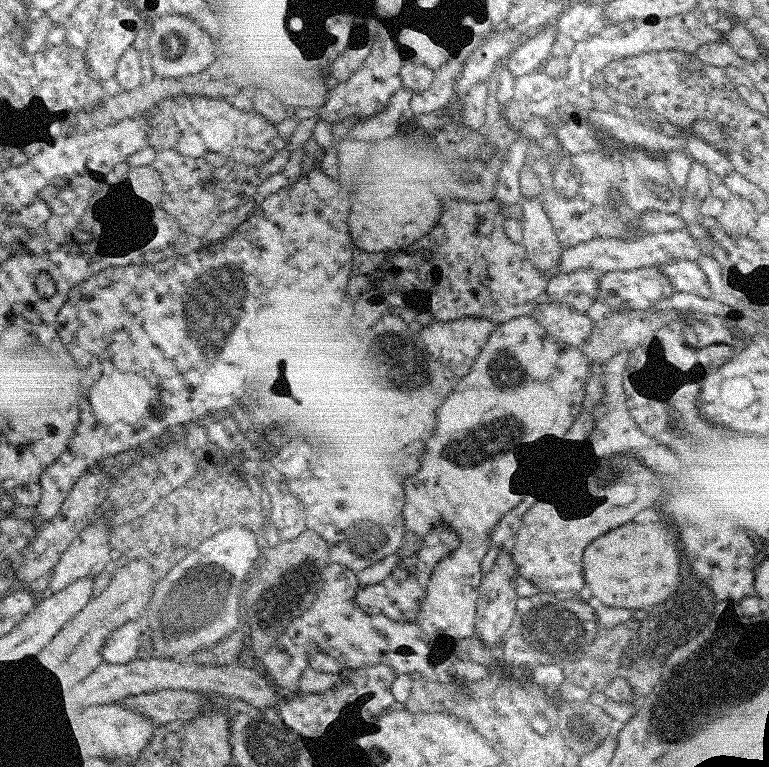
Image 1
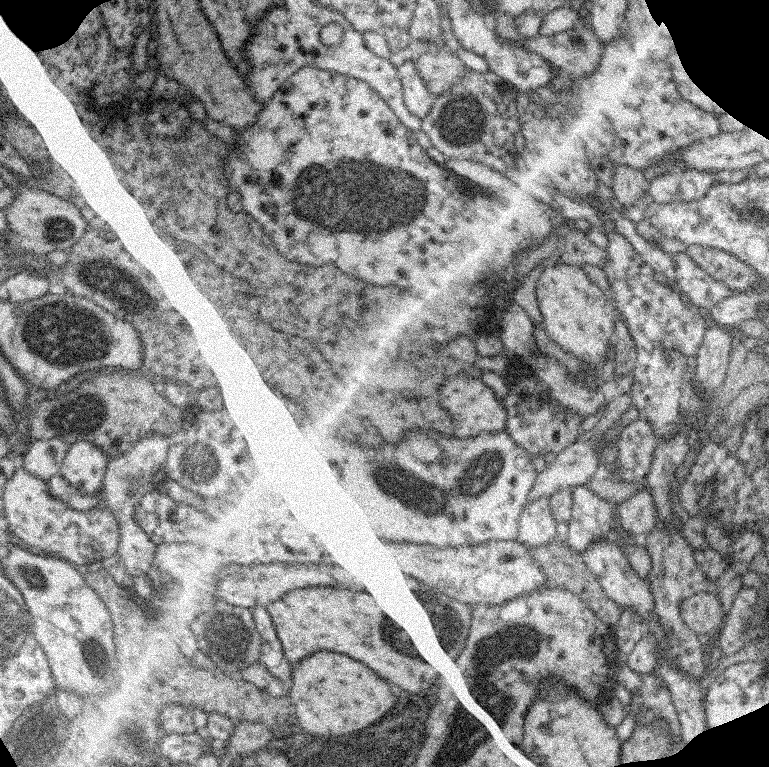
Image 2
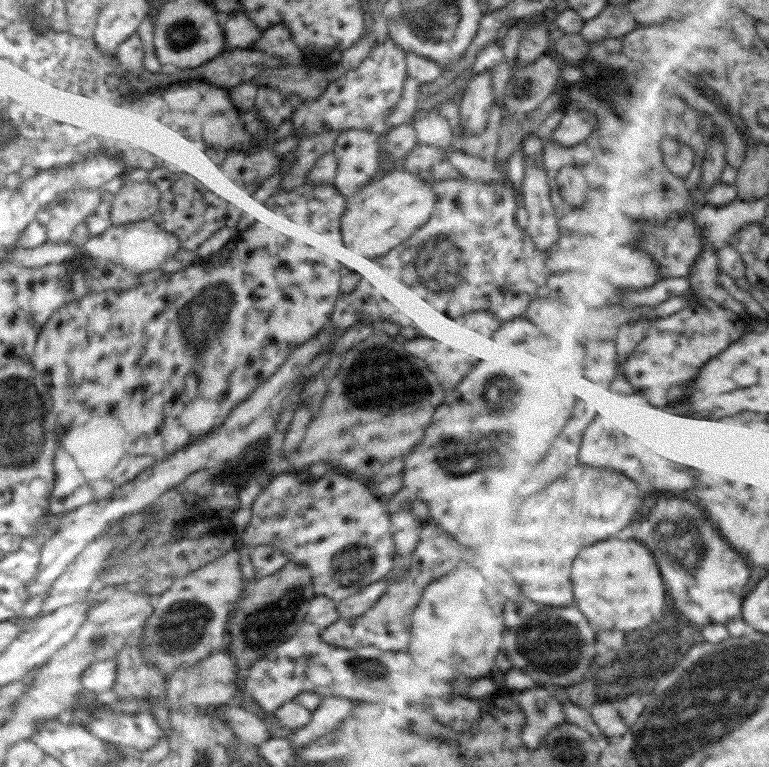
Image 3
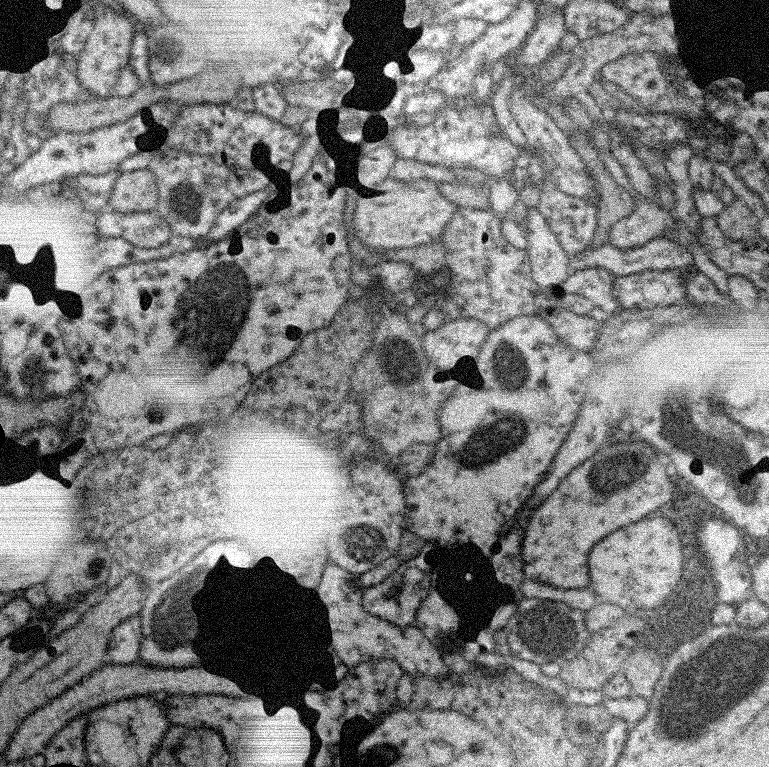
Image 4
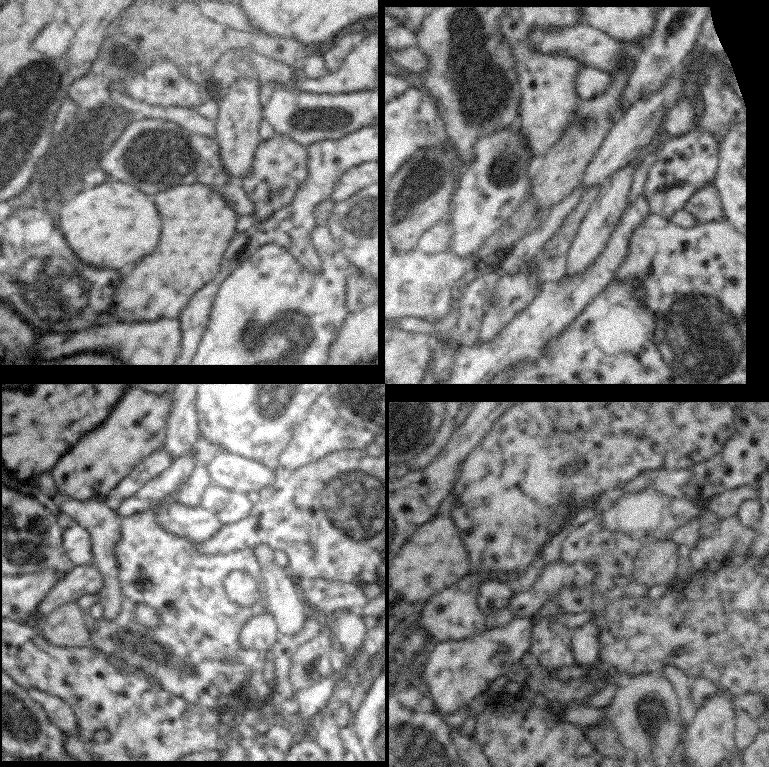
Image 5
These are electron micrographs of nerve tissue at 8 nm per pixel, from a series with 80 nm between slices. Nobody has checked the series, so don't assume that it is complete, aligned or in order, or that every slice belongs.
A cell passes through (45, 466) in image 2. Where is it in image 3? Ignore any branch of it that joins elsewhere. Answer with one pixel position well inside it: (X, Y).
(305, 663)

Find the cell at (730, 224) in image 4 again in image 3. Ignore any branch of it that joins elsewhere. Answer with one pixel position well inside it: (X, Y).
(756, 175)

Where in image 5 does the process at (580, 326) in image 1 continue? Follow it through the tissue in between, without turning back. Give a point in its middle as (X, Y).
(234, 473)

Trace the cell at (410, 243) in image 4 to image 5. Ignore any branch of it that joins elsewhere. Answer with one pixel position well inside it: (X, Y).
(431, 558)

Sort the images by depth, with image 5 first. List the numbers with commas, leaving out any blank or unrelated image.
5, 3, 1, 4, 2

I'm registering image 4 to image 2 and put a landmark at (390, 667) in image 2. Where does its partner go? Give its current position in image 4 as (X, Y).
(642, 506)

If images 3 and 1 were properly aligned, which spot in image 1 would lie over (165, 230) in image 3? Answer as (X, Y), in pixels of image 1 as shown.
(173, 214)

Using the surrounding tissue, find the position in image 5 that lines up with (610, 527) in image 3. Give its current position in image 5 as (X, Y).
(127, 275)

